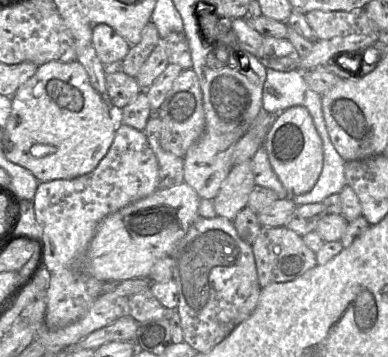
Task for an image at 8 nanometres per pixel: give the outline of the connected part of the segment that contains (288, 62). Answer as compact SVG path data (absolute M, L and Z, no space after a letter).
M263 37L255 56L266 68L282 72L297 70L300 56L287 38Z

